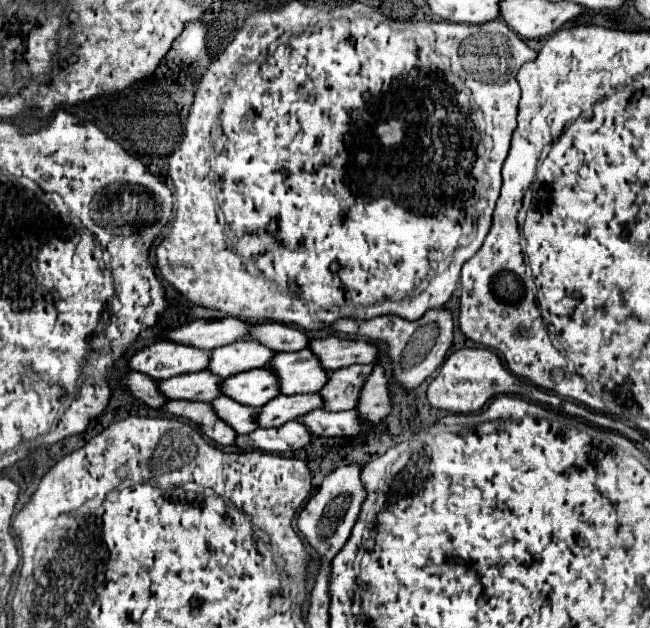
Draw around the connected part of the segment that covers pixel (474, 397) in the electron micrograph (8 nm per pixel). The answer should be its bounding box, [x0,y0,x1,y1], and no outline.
[427,348,521,414]

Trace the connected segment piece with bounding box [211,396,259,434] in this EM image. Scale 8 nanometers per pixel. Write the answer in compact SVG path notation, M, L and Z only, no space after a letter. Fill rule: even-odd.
M217 396L215 400L211 400L211 408L237 434L247 434L247 432L253 432L255 428L259 428L255 424L257 410L243 408L243 404L235 404L235 400L227 400L227 396Z

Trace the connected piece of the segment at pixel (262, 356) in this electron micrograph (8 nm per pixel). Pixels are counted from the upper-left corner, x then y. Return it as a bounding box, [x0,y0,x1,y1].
[207,340,275,378]

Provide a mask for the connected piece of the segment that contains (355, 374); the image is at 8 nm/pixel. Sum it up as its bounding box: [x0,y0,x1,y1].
[319,364,373,412]

